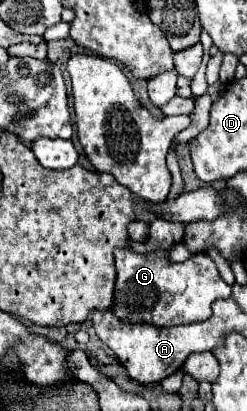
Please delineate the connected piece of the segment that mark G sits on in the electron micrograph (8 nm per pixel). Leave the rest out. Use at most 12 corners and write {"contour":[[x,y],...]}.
{"contour":[[115,249],[111,313],[173,327],[211,317],[231,287],[209,255]]}

